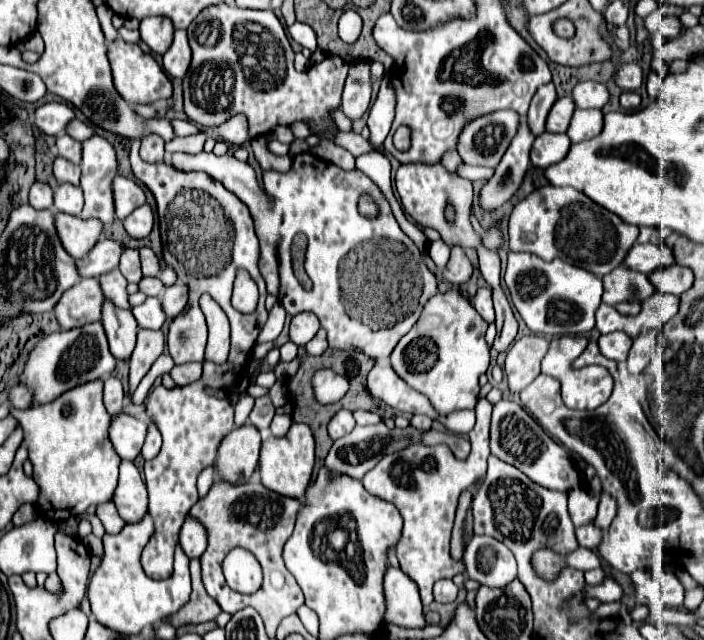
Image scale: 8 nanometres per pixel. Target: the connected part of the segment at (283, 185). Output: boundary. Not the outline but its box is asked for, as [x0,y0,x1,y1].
[262,151,436,359]

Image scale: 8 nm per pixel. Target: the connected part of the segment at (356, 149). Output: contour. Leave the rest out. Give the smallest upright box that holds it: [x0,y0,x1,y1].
[336,131,374,155]

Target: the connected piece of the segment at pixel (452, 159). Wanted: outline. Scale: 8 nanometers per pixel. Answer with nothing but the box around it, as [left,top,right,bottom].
[442,151,462,175]

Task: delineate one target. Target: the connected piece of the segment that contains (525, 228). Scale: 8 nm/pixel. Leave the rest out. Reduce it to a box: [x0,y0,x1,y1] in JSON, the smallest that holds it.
[508,185,638,277]

